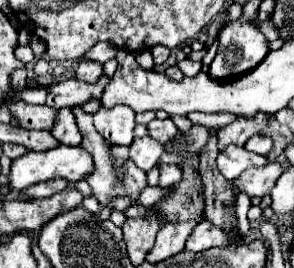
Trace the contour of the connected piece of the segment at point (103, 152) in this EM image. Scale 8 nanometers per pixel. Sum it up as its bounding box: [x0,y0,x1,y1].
[71,105,147,207]

